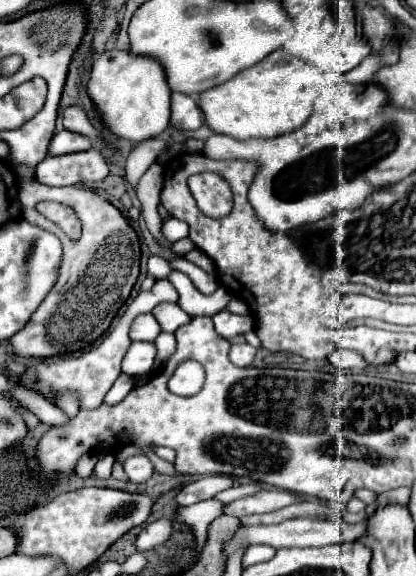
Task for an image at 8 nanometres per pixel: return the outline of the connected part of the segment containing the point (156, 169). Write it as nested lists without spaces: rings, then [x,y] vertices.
[[[153,163],[141,177],[139,187],[137,187],[137,199],[141,203],[141,211],[145,215],[147,227],[153,233],[153,237],[163,245],[163,247],[171,247],[169,243],[165,243],[161,239],[161,217],[157,213],[157,205],[159,205],[159,193],[163,189],[163,167]]]

